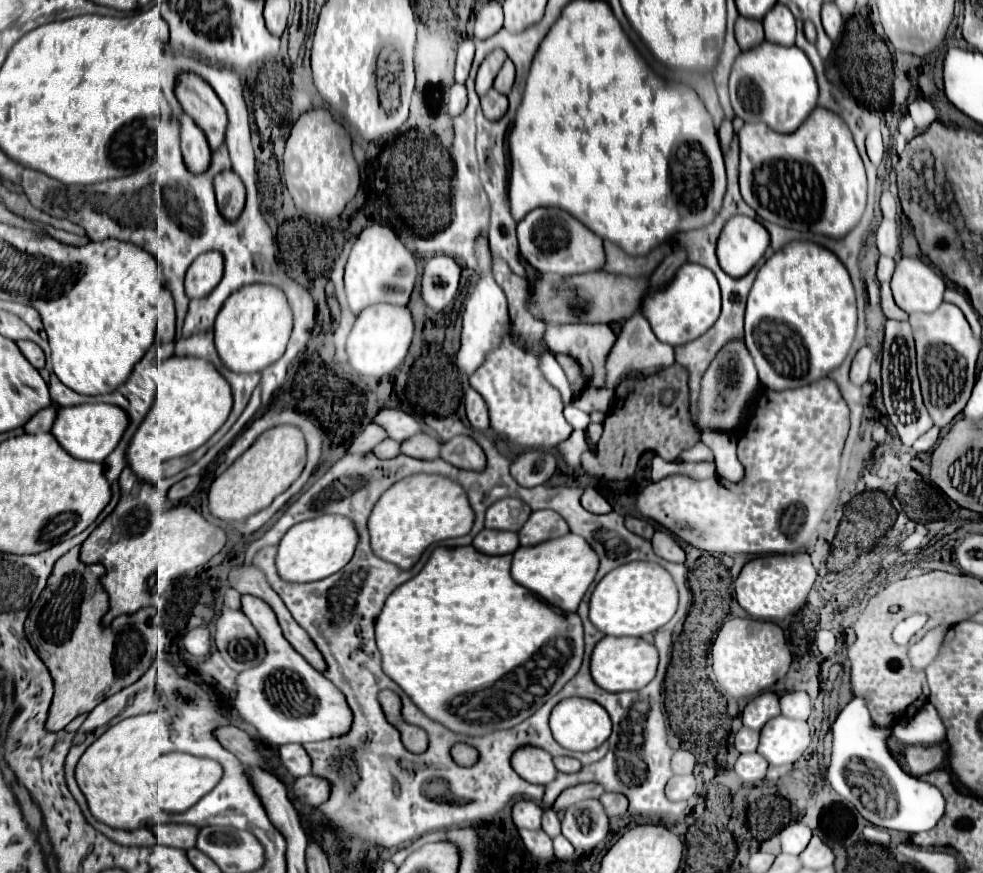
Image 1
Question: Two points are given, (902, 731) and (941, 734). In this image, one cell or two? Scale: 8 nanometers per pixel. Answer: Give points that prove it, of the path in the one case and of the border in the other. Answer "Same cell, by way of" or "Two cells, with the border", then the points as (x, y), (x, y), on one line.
Same cell, by way of (921, 731)

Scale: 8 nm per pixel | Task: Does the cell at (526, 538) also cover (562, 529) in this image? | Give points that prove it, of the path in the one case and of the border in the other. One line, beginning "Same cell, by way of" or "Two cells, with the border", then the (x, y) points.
Same cell, by way of (544, 535)

